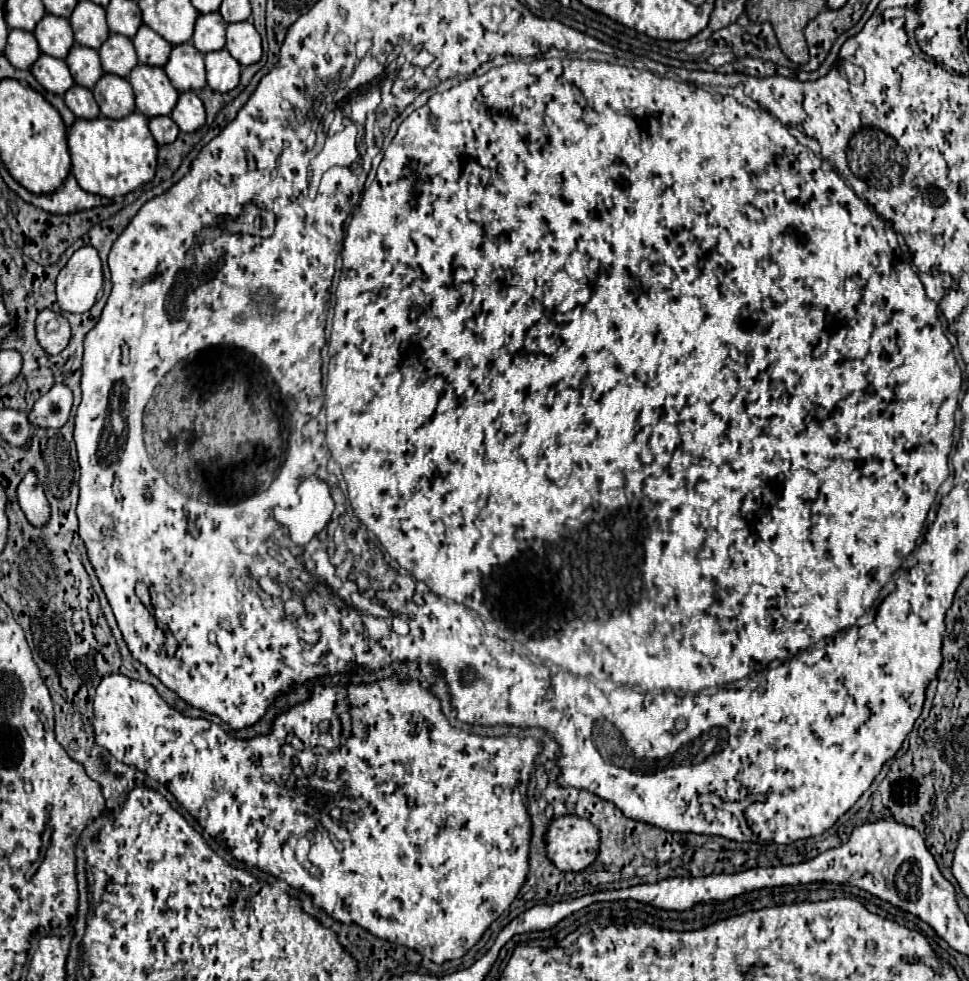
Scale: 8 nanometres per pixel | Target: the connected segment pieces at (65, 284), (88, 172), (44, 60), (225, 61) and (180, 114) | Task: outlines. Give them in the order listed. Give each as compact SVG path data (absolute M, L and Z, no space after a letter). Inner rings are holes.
M81 246L65 264L65 268L57 276L57 302L59 306L69 306L69 310L63 312L87 312L95 304L95 296L103 286L103 272L101 272L101 260L93 246Z
M133 112L121 120L97 116L93 120L77 118L69 128L67 146L71 154L71 172L79 186L91 194L115 198L137 190L155 176L157 142L149 132L147 118Z
M41 54L41 58L37 58L37 62L31 66L31 74L45 90L59 96L63 96L65 90L75 84L65 60L53 58L49 54Z
M225 48L205 54L205 68L207 84L215 92L229 92L239 84L241 64Z
M193 90L181 92L175 108L171 110L171 118L179 126L181 132L195 132L205 124L205 108L199 96Z

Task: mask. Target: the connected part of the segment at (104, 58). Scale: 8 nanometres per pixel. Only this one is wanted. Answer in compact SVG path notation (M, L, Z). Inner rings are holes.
M111 34L99 48L101 66L105 72L117 74L121 78L127 78L129 72L137 66L137 54L133 48L131 38L125 38L121 34Z

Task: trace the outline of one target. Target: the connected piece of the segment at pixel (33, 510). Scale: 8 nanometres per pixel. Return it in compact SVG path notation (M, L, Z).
M27 472L21 484L17 486L17 502L27 516L29 524L33 526L45 526L45 522L51 516L49 500L43 494L43 488L35 476L35 472Z

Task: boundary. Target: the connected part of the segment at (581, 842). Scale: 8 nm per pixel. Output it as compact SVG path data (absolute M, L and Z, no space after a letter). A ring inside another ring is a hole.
M579 816L555 818L545 832L547 858L559 870L585 870L599 852L597 828Z

